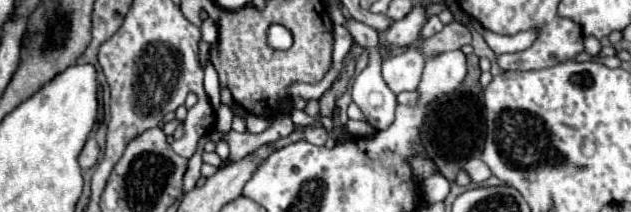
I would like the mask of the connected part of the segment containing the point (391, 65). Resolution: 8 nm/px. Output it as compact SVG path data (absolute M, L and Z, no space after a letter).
M410 47L406 53L388 57L382 63L382 77L396 95L402 91L414 91L420 83L424 61L424 55Z

